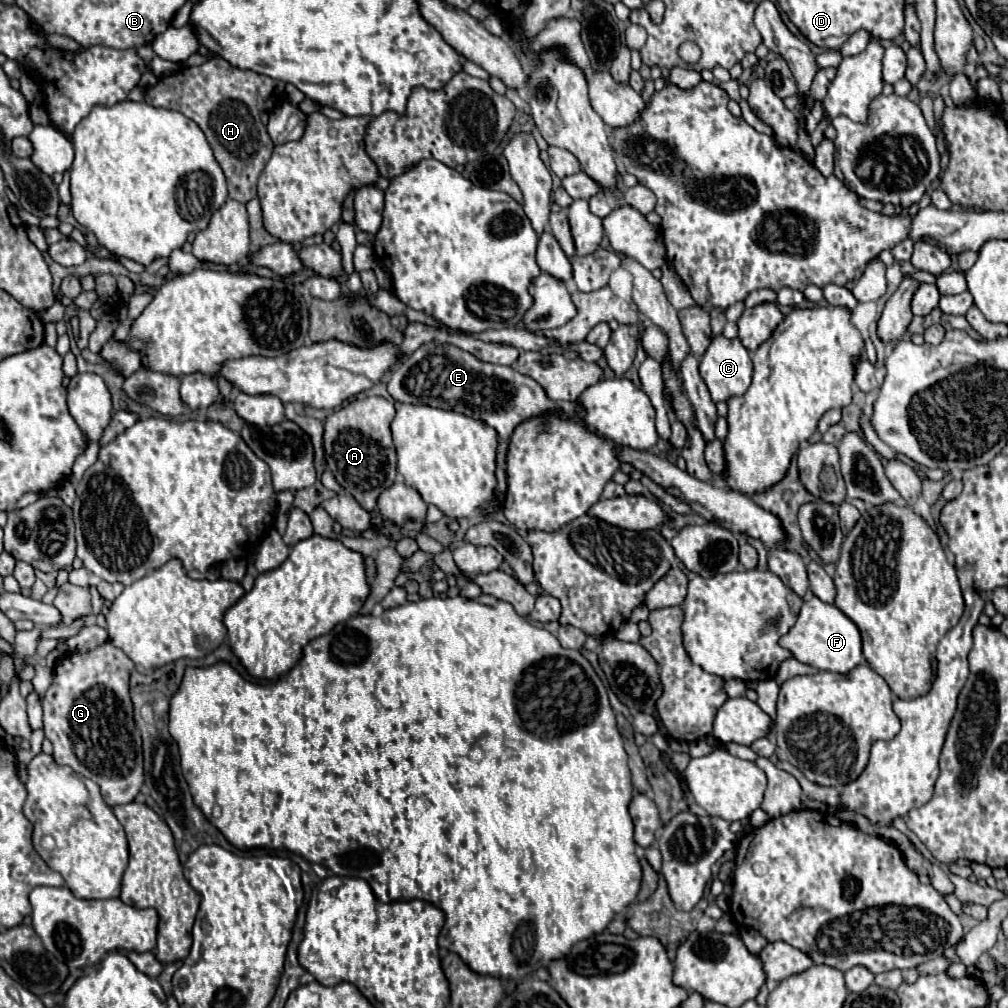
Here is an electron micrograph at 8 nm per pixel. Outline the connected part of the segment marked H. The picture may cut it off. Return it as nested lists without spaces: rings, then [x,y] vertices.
[[[215,56],[201,66],[183,68],[167,78],[161,78],[145,92],[147,104],[177,110],[203,130],[215,160],[227,178],[229,198],[241,204],[247,204],[257,196],[257,178],[273,152],[273,142],[261,122],[261,110],[273,110],[283,100],[285,82],[233,68],[221,56]]]

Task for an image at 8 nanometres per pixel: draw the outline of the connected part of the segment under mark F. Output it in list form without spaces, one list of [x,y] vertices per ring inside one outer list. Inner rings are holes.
[[[811,596],[803,602],[797,622],[785,636],[781,636],[779,644],[787,648],[793,654],[793,658],[797,658],[803,664],[839,674],[847,674],[863,660],[861,634],[857,626],[837,606],[825,604],[817,596]]]

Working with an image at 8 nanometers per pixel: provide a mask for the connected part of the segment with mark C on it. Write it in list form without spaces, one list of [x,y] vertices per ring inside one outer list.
[[[723,334],[715,336],[701,360],[699,370],[715,402],[741,396],[751,386],[753,364],[739,338],[727,340]]]

